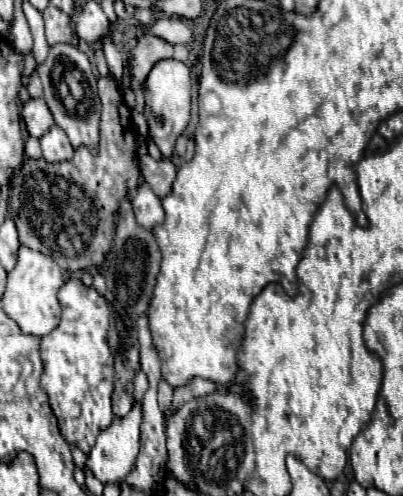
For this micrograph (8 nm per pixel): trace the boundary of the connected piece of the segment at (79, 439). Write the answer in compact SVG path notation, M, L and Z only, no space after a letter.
M77 277L67 279L59 289L59 303L63 309L61 323L41 339L43 375L39 385L49 397L63 439L89 455L97 435L113 421L111 395L115 389L115 361L107 345L109 305L95 287L83 285Z

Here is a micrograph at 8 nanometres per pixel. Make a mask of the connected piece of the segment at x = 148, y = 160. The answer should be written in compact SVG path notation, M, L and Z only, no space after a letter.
M145 155L139 159L139 169L141 169L141 175L145 179L145 183L153 189L153 193L157 197L167 197L169 191L171 191L171 185L175 181L175 165L169 161L169 159L161 159L161 161L155 161L153 157Z

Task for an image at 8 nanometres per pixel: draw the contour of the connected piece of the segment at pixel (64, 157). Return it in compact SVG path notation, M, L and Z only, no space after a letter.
M53 125L49 129L49 133L41 137L41 149L43 149L43 159L49 163L69 161L73 157L73 147L71 147L65 131L61 131L61 127L57 127L57 125Z

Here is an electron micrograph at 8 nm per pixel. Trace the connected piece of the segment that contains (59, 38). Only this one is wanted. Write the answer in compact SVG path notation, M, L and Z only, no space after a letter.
M49 5L43 11L43 17L45 17L45 33L47 33L49 45L71 43L71 27L69 27L71 17L69 15L59 11L55 5Z

